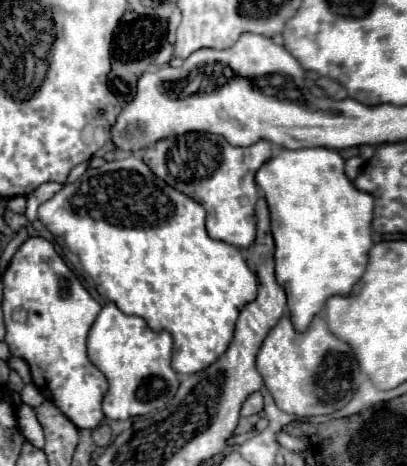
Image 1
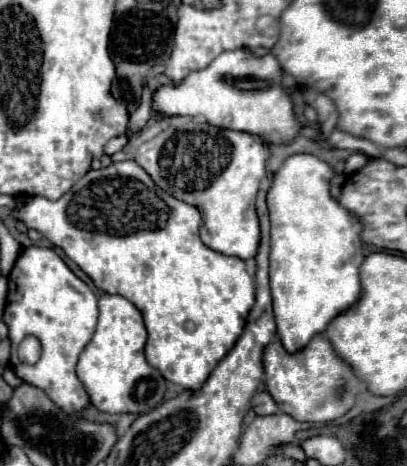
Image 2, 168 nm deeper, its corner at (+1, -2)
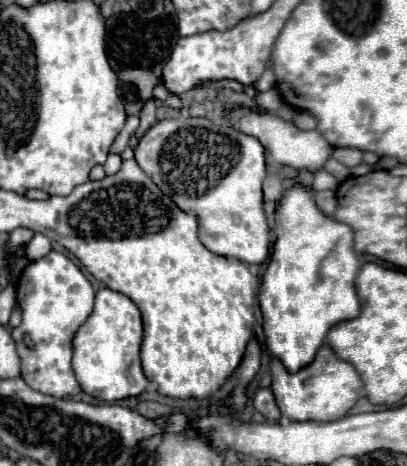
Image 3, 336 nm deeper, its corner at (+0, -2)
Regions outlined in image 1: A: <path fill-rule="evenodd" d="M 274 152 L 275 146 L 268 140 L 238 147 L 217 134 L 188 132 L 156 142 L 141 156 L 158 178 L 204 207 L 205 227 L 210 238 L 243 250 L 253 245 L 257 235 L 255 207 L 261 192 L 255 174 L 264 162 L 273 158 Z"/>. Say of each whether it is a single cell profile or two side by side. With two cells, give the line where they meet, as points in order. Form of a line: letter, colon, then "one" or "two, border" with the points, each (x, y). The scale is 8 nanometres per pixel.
A: one

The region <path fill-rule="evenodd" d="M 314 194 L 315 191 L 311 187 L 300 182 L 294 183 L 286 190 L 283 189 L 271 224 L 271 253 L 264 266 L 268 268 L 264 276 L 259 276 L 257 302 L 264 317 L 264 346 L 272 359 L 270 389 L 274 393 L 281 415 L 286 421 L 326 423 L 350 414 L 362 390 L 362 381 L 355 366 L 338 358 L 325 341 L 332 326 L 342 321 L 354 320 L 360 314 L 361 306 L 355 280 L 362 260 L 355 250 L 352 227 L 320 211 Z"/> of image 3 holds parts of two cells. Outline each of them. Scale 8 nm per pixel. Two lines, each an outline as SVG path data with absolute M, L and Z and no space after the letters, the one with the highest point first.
M300 182L294 183L283 194L276 206L272 220L272 245L266 272L260 278L259 297L263 319L264 346L270 356L280 359L288 371L300 370L315 358L316 351L326 344L326 336L332 326L342 321L354 320L360 314L355 280L361 269L362 260L355 250L354 231L318 209L315 191Z
M327 344L316 351L315 358L308 366L297 371L288 371L279 358L271 356L270 370L272 376L271 390L280 413L286 421L318 423L333 422L346 417L355 407L362 390L360 375L355 366L338 358L331 346Z

